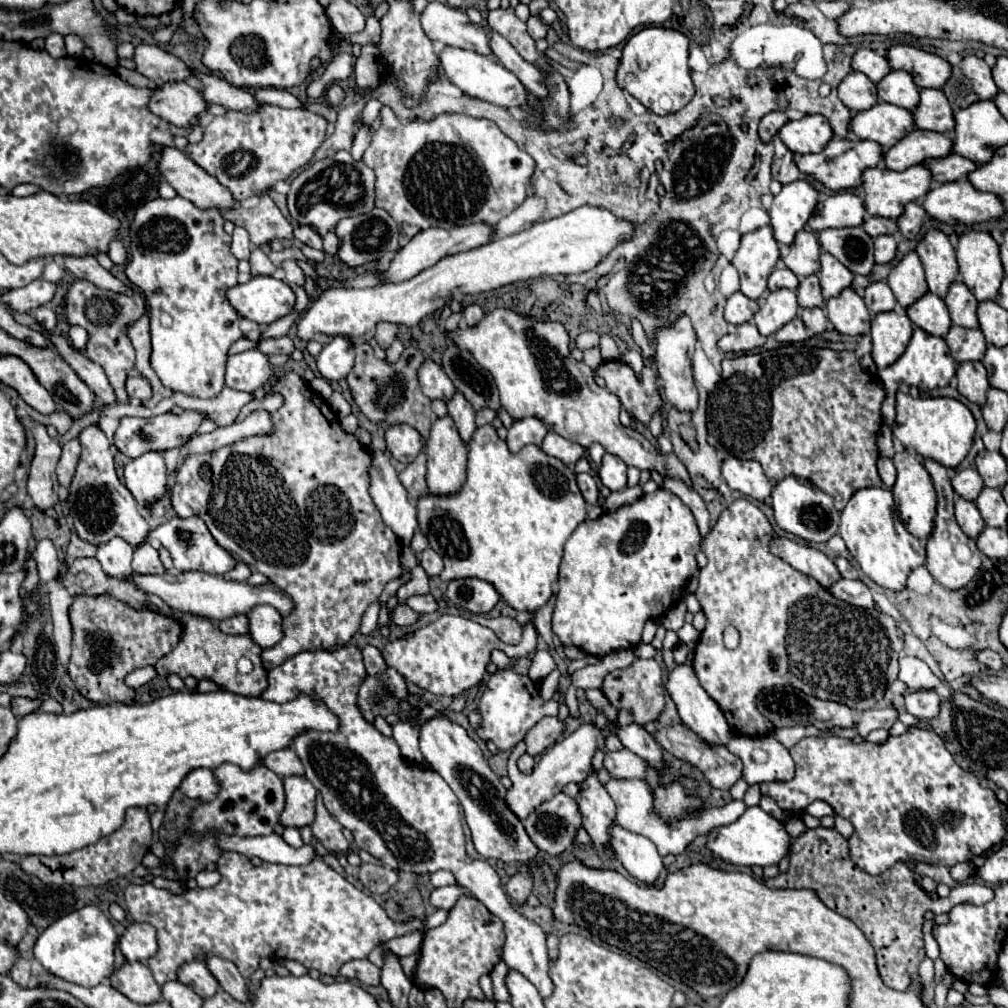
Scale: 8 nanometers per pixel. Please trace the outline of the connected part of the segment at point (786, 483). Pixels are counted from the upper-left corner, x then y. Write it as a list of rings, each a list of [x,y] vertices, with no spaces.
[[[789,476],[785,480],[781,480],[775,488],[773,488],[773,514],[775,514],[775,522],[779,524],[781,530],[803,538],[805,542],[827,542],[829,538],[833,538],[837,534],[839,528],[839,512],[833,506],[833,498],[829,494],[825,494],[823,490],[819,490],[817,486],[809,484],[807,480]]]

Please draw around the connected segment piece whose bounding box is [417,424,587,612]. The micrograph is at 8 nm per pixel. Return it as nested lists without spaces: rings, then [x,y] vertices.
[[[491,424],[479,426],[469,442],[467,482],[453,496],[425,494],[417,502],[419,530],[429,538],[431,548],[443,558],[445,570],[441,580],[479,578],[489,582],[499,596],[519,612],[535,612],[553,596],[553,582],[559,576],[563,546],[575,528],[587,518],[587,502],[575,480],[575,472],[561,460],[547,456],[539,446],[525,446],[521,452],[511,454],[507,444],[499,440]]]

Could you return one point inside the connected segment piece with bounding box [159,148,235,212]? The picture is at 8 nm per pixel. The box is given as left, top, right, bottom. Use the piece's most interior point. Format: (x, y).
(192, 182)

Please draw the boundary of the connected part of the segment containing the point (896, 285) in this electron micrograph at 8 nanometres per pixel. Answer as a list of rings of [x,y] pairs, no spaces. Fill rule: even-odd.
[[[909,252],[889,274],[889,288],[893,290],[897,302],[903,308],[909,308],[921,296],[929,292],[921,260],[917,252]]]

